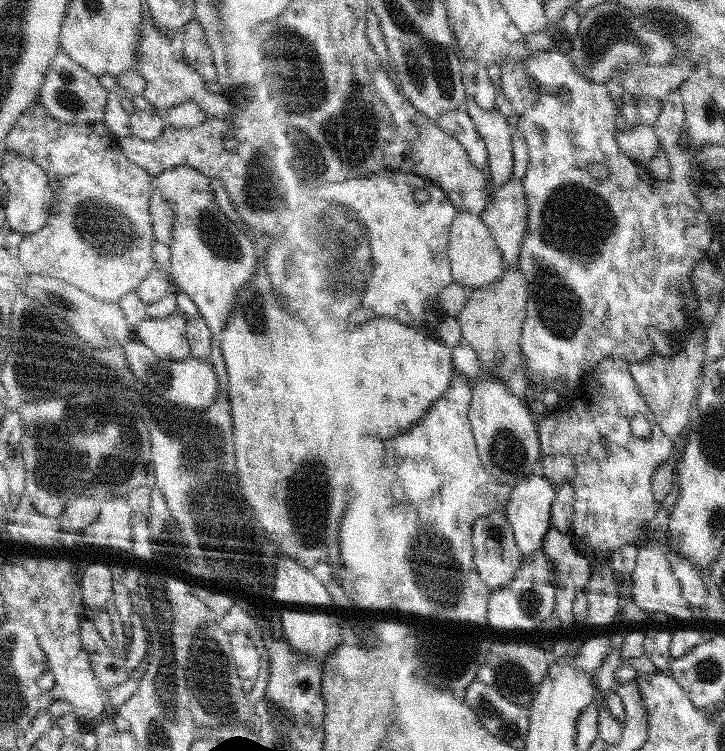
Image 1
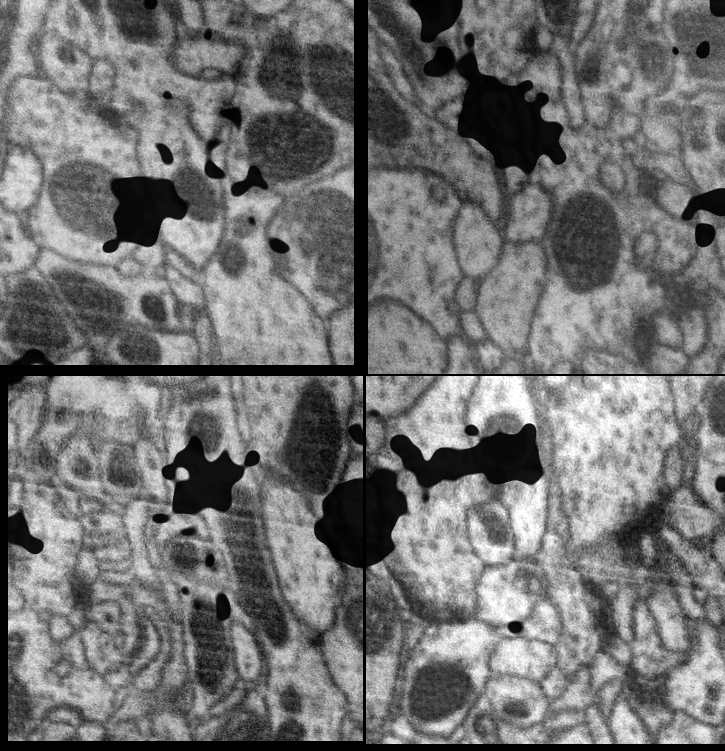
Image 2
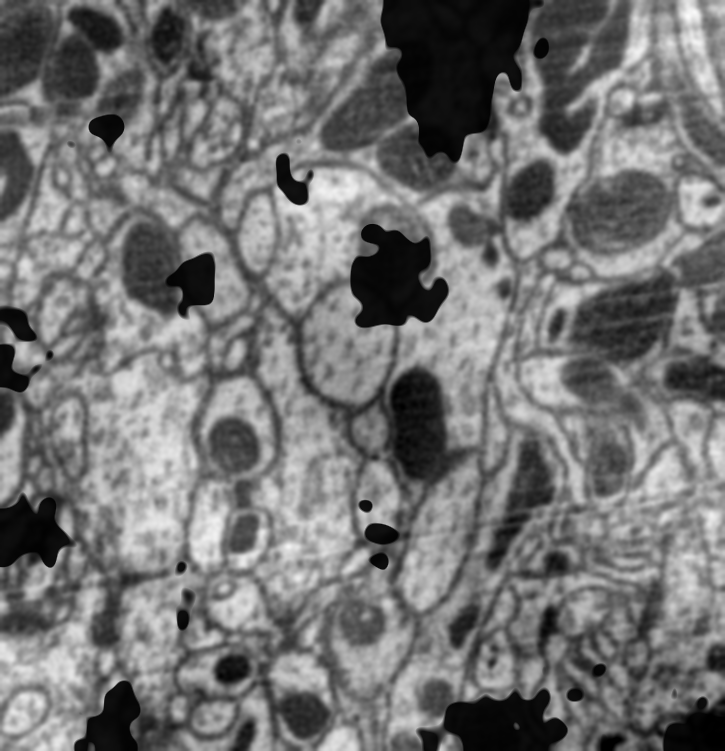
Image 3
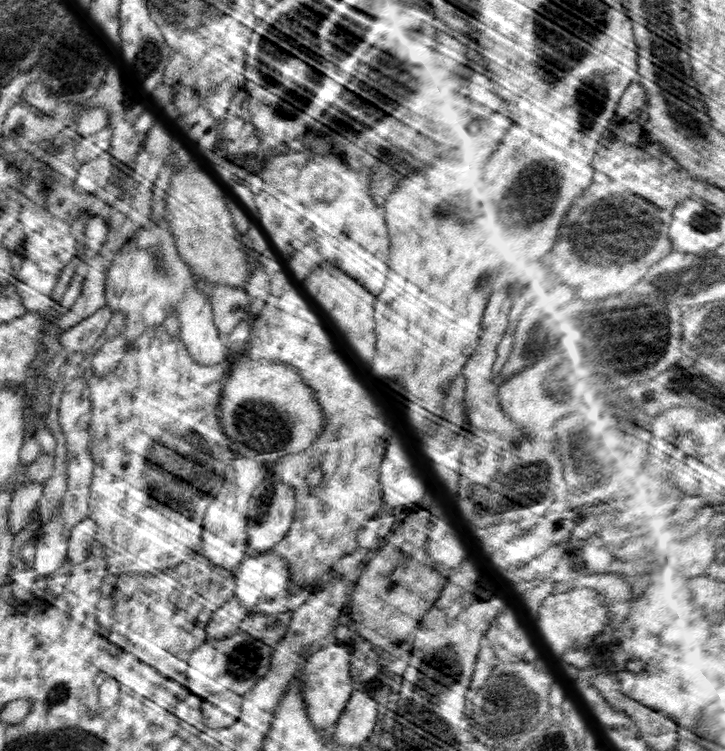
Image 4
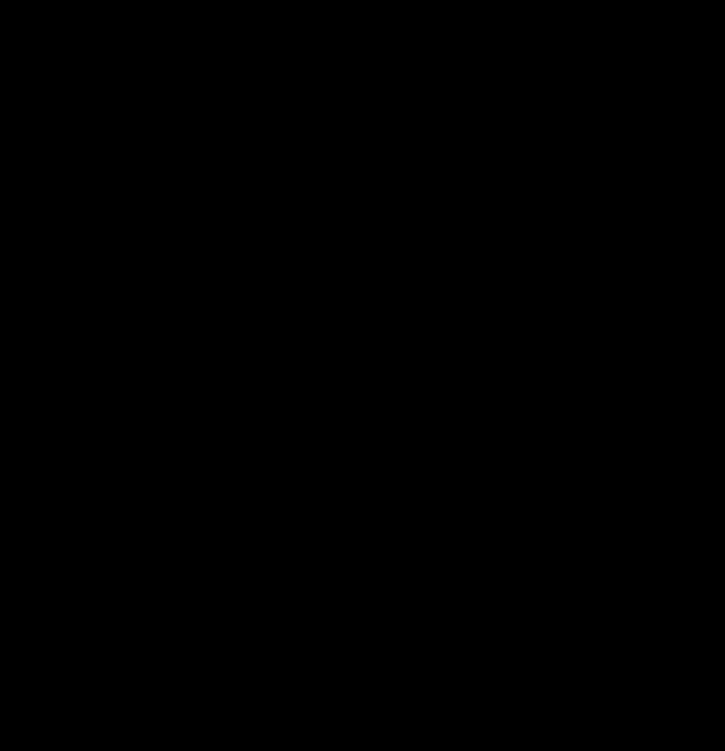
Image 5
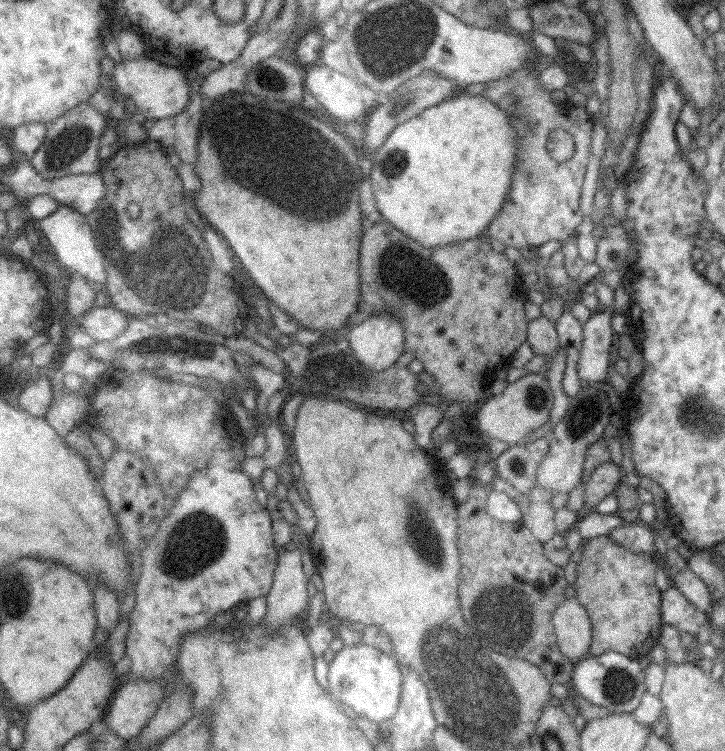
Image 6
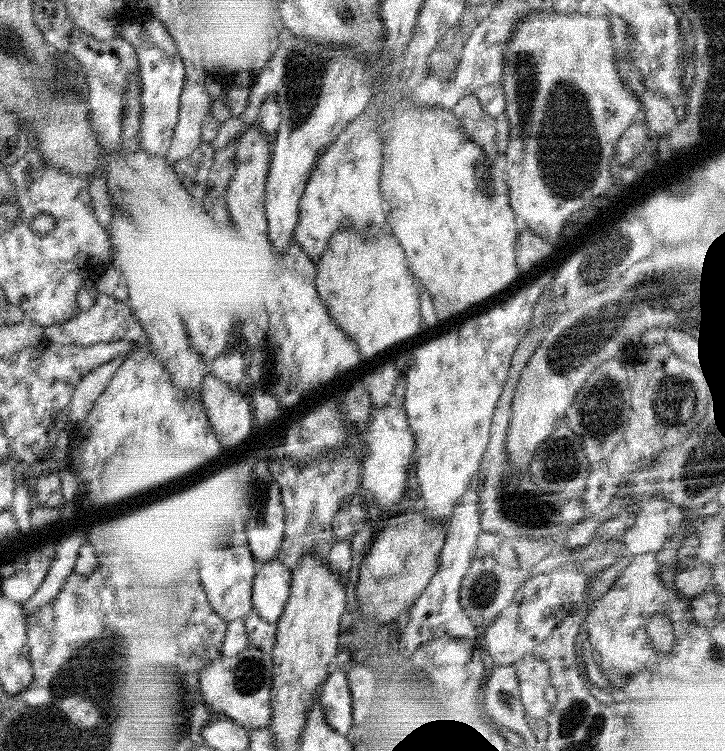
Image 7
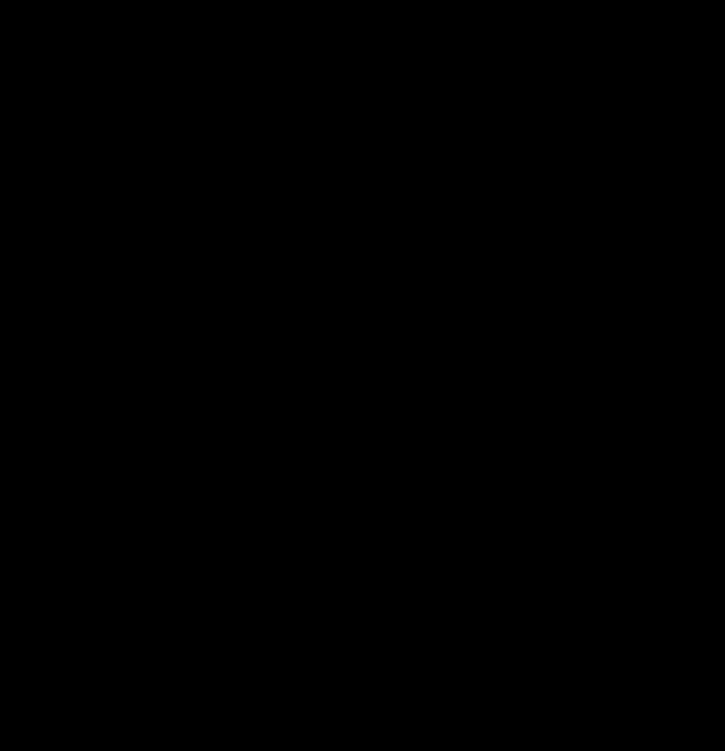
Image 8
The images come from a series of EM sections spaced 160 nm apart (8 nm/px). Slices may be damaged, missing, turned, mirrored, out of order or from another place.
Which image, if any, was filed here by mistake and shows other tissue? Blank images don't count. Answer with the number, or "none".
6

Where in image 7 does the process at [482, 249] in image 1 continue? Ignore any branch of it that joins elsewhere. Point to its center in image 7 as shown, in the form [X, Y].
[244, 196]

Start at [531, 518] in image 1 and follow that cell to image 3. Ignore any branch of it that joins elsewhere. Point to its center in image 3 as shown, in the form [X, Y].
[213, 498]

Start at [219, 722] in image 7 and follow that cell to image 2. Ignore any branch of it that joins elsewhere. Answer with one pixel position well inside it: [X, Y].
[520, 700]

